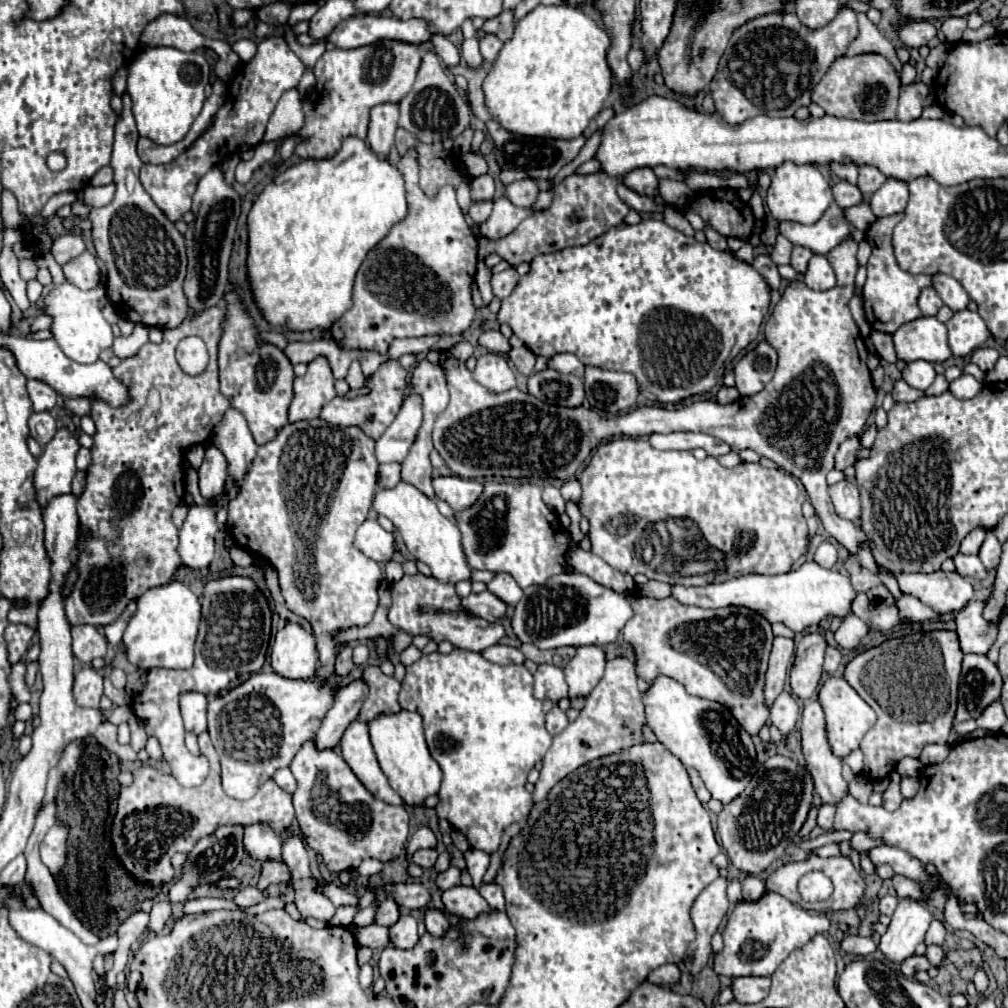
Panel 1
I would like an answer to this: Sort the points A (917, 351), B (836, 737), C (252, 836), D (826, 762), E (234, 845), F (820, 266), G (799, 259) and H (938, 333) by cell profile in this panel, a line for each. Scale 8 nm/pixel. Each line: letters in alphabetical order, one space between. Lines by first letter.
A H
B
C
D
E
F
G

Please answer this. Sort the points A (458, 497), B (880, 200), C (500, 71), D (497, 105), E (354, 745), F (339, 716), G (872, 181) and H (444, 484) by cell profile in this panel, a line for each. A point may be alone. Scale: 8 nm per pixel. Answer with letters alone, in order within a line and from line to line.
A H
B
C D
E
F
G

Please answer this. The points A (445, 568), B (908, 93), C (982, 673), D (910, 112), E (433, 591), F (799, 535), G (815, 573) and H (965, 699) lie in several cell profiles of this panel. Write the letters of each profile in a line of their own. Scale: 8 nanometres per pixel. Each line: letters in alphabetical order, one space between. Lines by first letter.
A
B D
C H
E
F
G

